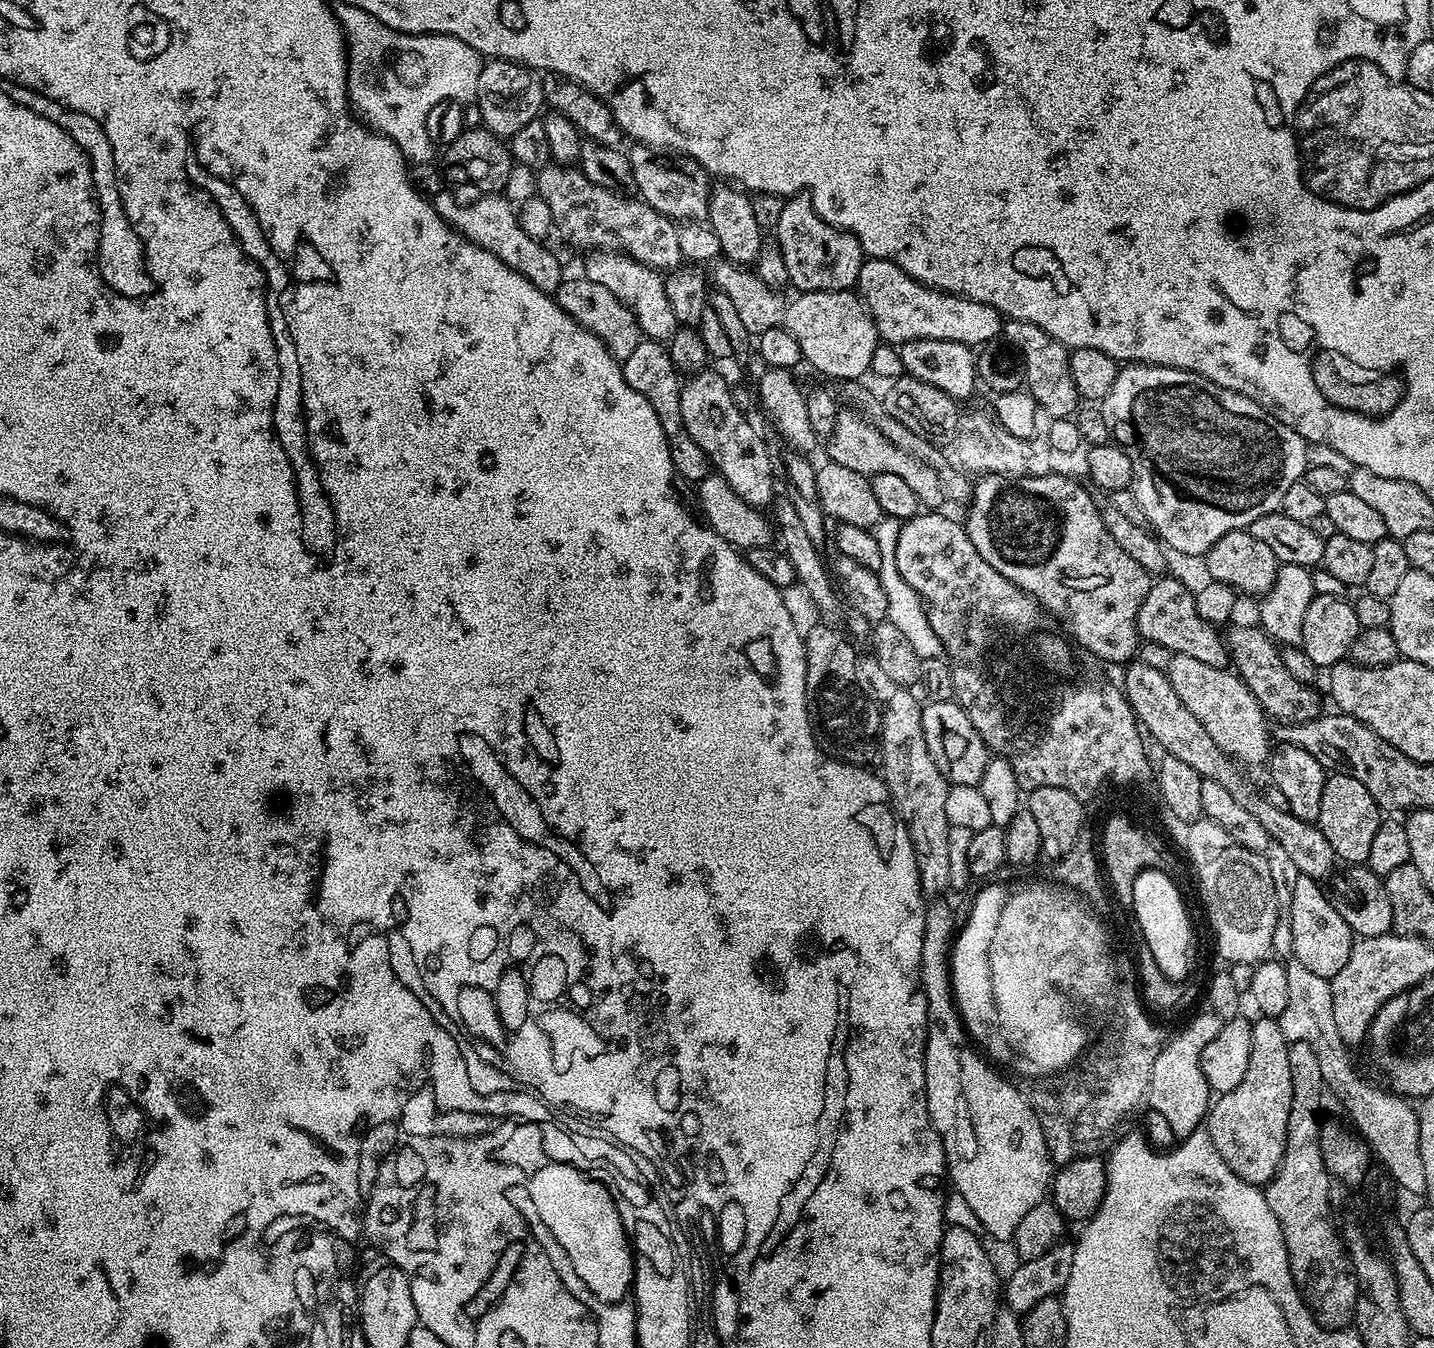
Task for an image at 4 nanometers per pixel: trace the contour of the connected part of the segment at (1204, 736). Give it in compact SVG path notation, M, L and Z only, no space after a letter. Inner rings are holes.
M1139 662L1129 663L1124 670L1122 688L1127 695L1128 705L1136 713L1137 721L1142 725L1143 731L1149 737L1152 735L1164 747L1163 751L1167 755L1188 763L1205 779L1218 782L1218 786L1222 786L1222 790L1230 793L1230 798L1234 798L1234 802L1238 802L1242 810L1250 810L1250 814L1254 814L1254 818L1258 818L1258 822L1266 826L1269 837L1275 843L1282 845L1286 854L1290 854L1301 876L1309 876L1312 880L1320 882L1323 881L1323 876L1330 875L1338 867L1330 842L1326 842L1326 838L1320 833L1316 824L1308 824L1290 811L1270 806L1270 802L1266 802L1263 791L1255 792L1248 786L1243 776L1236 772L1237 765L1233 759L1219 748L1218 743L1214 742L1206 732L1206 727L1202 726L1202 722L1183 705L1163 671Z

